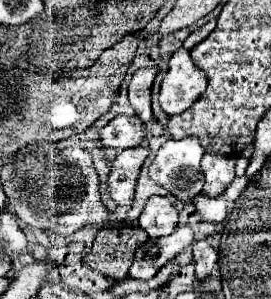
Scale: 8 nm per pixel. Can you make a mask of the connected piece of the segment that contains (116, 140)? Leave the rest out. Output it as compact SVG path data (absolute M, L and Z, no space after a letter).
M116 116L104 128L100 128L98 142L108 148L134 148L142 142L144 128L138 116Z

